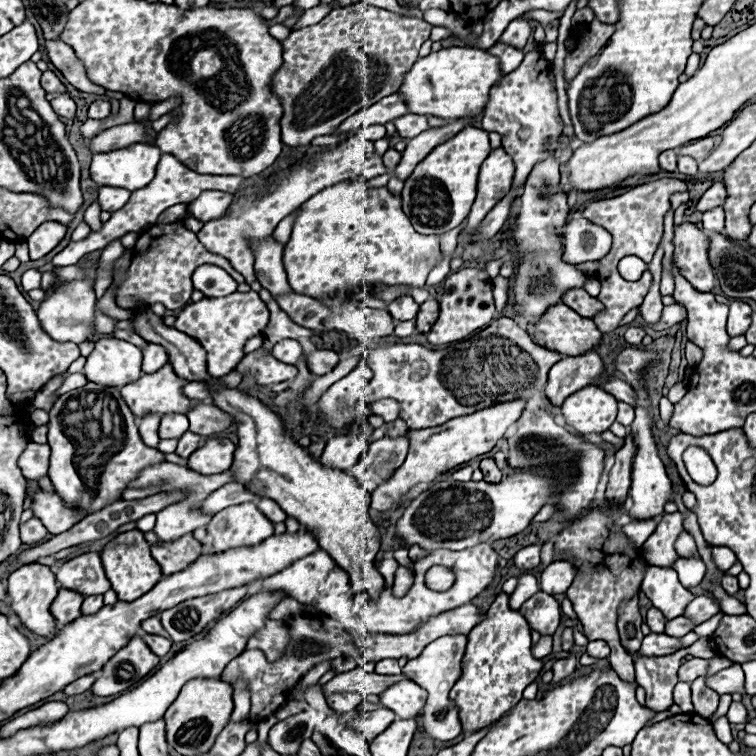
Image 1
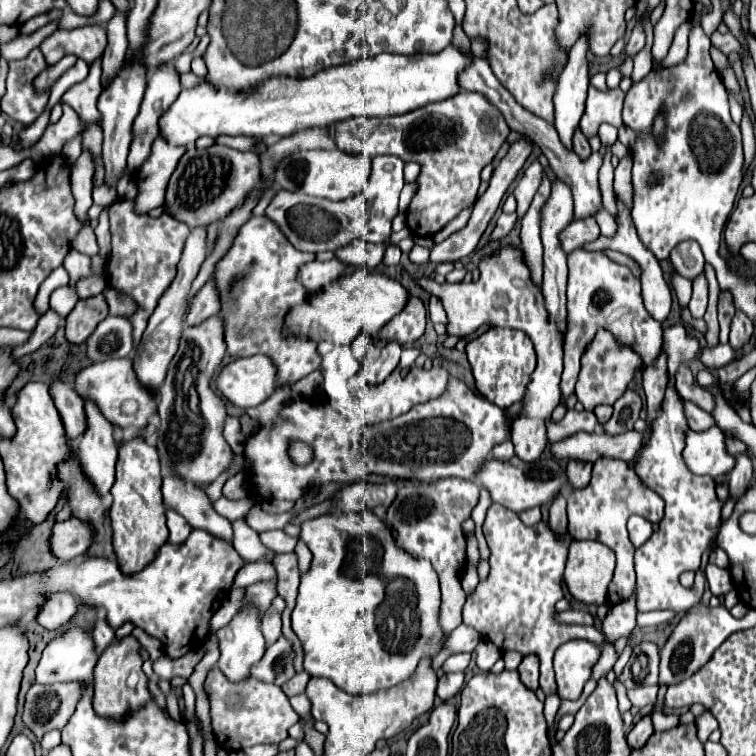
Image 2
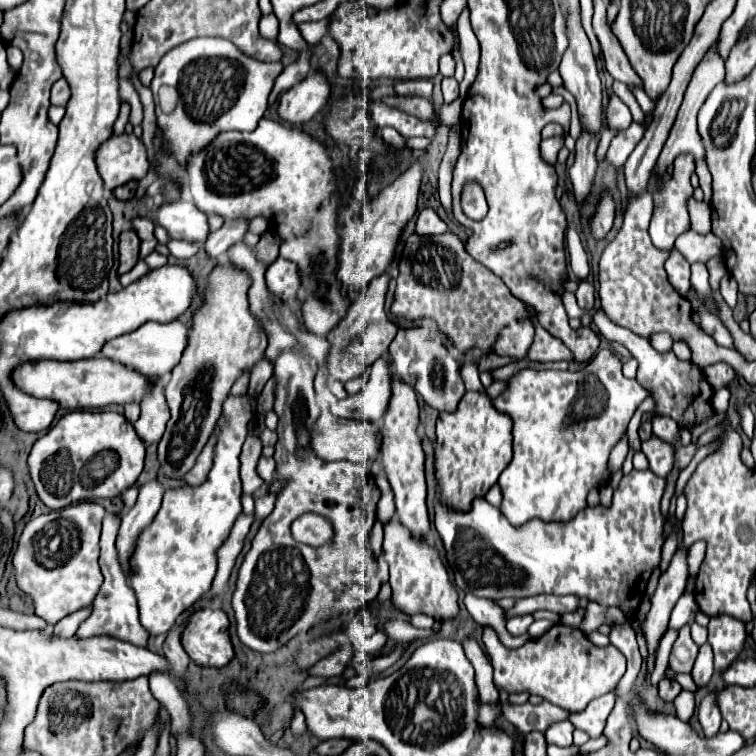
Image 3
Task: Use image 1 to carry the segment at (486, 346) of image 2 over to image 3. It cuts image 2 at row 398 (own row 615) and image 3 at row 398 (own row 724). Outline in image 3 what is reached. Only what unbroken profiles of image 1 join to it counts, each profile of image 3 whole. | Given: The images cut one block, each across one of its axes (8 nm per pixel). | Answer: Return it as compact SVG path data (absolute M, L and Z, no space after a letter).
M466 392L454 412L440 412L436 422L434 476L436 496L452 510L472 508L474 498L482 498L498 480L512 458L512 420L492 408L484 392Z

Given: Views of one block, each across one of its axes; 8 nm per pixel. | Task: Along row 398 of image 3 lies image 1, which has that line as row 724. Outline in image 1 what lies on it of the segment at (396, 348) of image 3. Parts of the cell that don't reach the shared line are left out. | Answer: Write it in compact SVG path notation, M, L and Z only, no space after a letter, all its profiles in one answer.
M442 636L438 640L434 640L432 644L428 644L428 648L424 648L424 652L416 658L416 660L410 660L402 672L412 678L416 684L420 684L420 688L428 690L428 700L426 700L426 706L420 714L422 718L422 726L424 730L434 738L434 740L452 740L460 734L462 726L460 726L460 720L458 720L458 710L454 708L452 700L448 698L448 692L452 688L452 684L458 680L456 678L456 670L460 670L460 660L464 656L464 650L466 650L466 638L464 636Z

